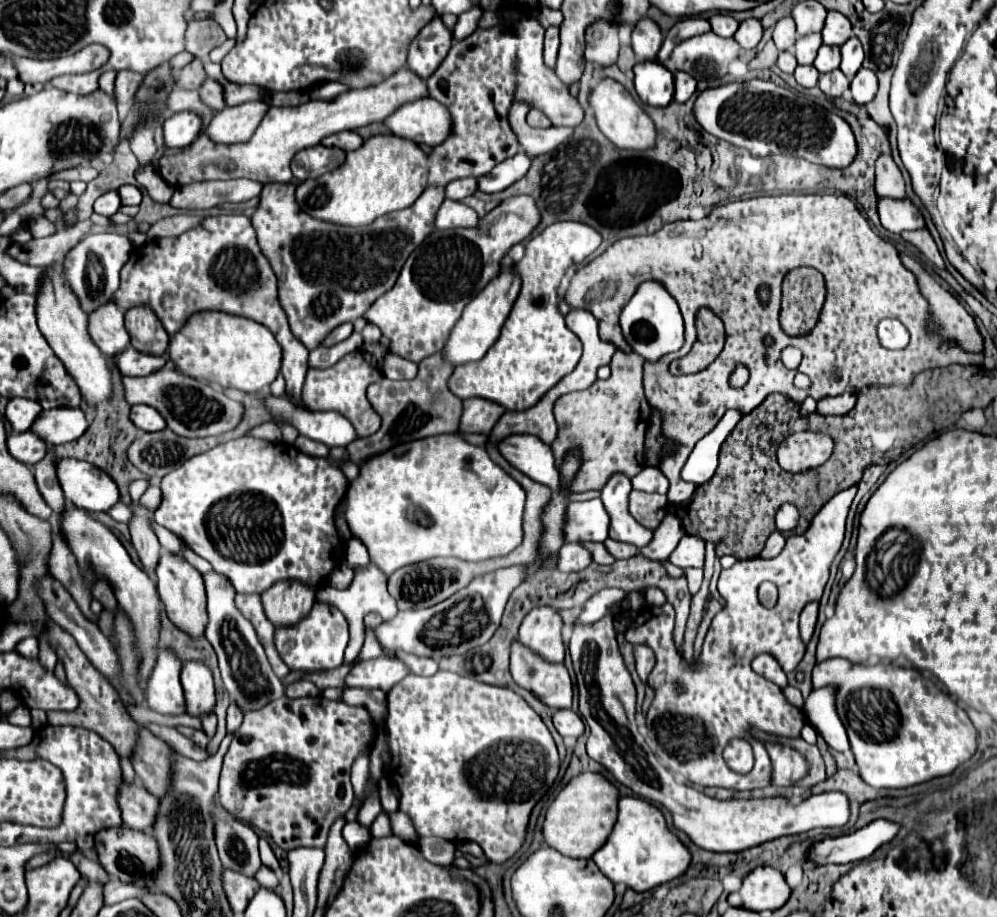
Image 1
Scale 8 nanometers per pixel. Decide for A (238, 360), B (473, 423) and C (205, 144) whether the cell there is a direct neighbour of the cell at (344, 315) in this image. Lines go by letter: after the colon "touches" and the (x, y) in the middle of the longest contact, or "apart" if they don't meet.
A: apart
B: apart
C: touches (279, 182)

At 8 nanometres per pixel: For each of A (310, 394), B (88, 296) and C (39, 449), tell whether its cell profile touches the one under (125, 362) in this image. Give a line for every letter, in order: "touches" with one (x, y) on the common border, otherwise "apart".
A: apart
B: apart
C: apart

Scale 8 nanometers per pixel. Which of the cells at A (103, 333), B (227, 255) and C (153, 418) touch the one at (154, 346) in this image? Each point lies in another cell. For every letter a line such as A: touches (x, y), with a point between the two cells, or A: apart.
A: touches (126, 329)
B: touches (153, 312)
C: apart

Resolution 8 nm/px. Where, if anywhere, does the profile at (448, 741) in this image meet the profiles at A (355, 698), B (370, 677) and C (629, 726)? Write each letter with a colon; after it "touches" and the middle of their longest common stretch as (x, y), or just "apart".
A: touches (386, 710)
B: touches (397, 683)
C: apart

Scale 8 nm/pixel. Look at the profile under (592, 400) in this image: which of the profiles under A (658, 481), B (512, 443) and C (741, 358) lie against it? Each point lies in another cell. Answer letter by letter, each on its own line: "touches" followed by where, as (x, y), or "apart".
A: touches (638, 472)
B: touches (554, 455)
C: touches (643, 387)

